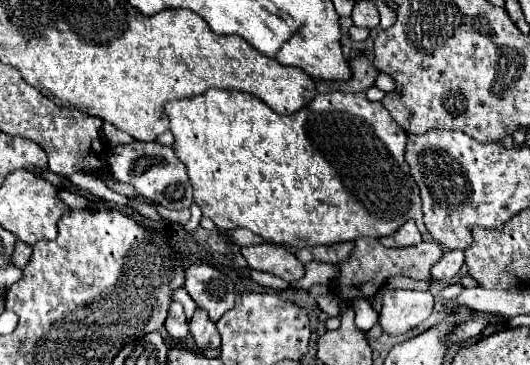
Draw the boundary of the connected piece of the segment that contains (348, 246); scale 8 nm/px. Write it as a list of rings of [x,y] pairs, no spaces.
[[[341,242],[341,244],[329,244],[329,246],[313,246],[313,248],[303,248],[297,250],[295,256],[307,264],[307,262],[329,262],[329,264],[339,264],[341,260],[349,258],[351,250],[353,250],[353,242]]]

